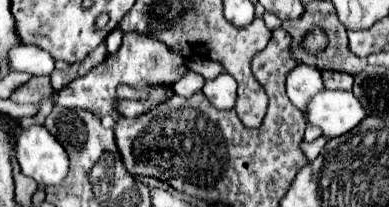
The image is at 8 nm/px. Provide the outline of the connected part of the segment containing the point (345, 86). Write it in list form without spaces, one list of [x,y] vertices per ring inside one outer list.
[[[322,72],[324,78],[324,88],[330,90],[352,90],[354,78],[346,72]]]

